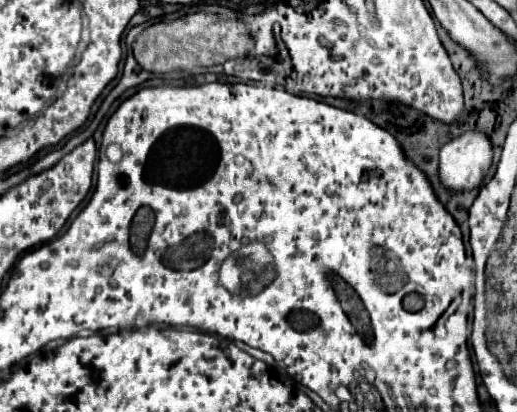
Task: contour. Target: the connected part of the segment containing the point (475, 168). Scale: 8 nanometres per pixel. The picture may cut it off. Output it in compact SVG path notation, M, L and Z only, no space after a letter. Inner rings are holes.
M465 131L443 145L439 157L439 177L447 189L475 189L493 163L491 137L485 131Z

